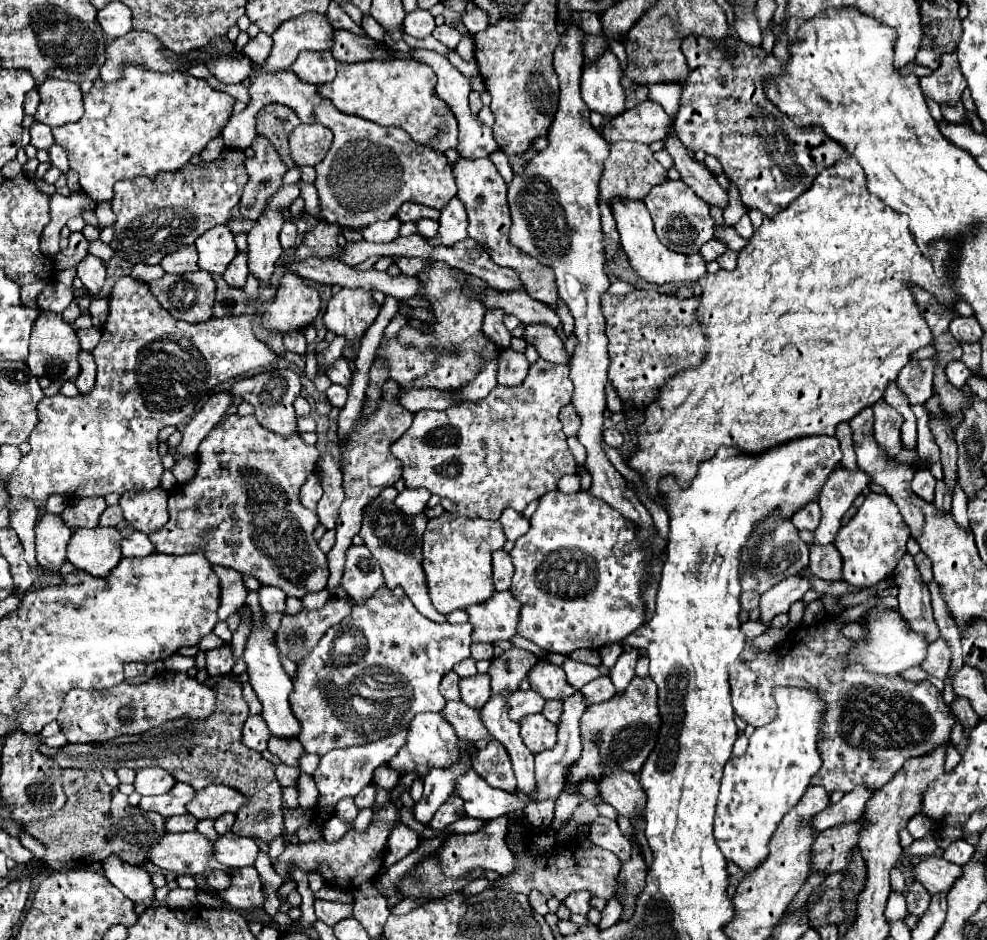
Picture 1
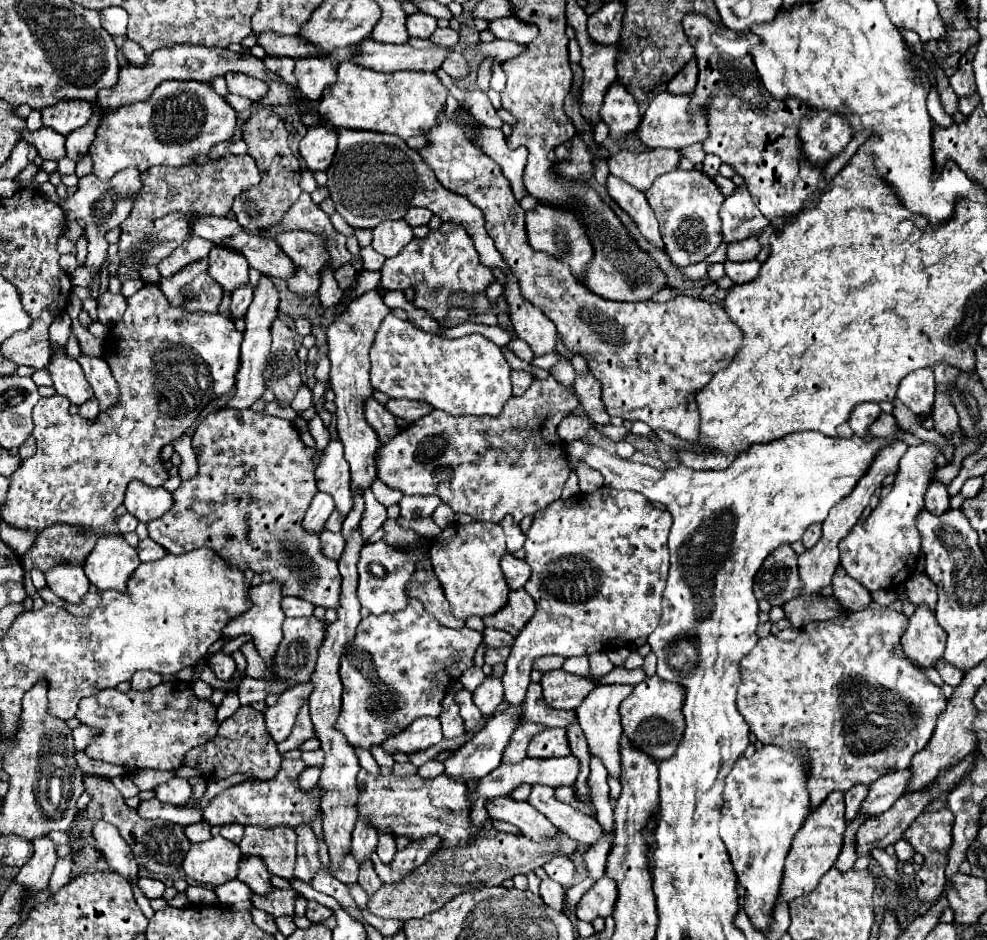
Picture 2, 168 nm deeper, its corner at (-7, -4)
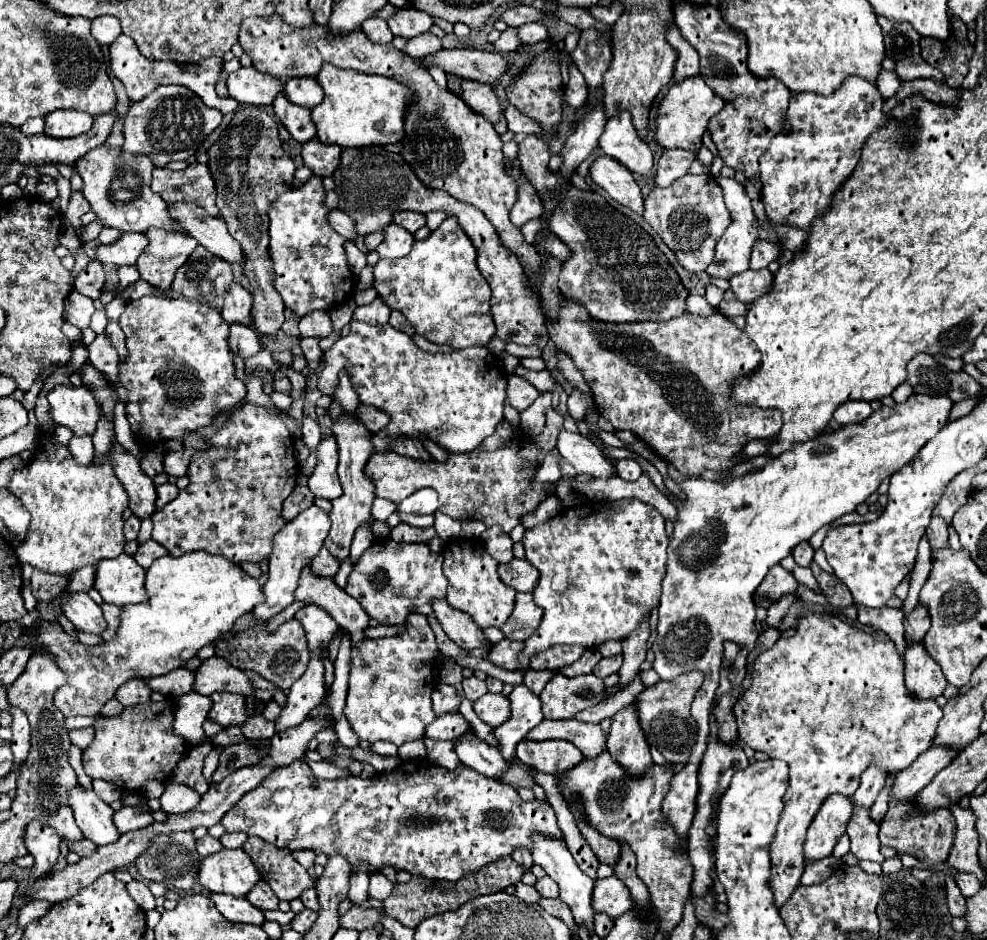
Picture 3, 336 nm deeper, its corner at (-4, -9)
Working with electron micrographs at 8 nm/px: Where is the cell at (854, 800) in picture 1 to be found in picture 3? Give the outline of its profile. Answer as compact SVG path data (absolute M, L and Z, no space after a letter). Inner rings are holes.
M931 746L929 752L923 752L921 756L917 756L917 760L909 768L905 768L905 772L897 774L891 794L903 800L921 792L937 772L941 772L945 766L953 762L953 758L957 758L957 754L959 750L953 752L953 748Z

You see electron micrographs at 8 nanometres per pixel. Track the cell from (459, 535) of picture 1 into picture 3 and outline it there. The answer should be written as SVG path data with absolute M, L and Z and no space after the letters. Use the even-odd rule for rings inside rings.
M455 538L445 542L443 546L443 572L449 580L447 590L447 602L449 606L467 612L477 626L489 628L489 626L501 626L513 612L515 604L515 590L505 586L497 574L497 560L493 560L485 548L479 544L473 544L465 538Z

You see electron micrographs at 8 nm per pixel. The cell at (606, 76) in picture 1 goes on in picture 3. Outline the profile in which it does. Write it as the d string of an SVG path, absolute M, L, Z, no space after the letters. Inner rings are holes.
M619 112L615 118L609 118L605 132L599 138L599 146L607 156L613 156L631 172L641 176L653 174L653 152L637 136L629 112Z

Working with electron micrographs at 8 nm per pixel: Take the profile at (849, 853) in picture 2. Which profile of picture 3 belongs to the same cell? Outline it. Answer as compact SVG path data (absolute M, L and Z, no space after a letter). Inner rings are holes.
M893 774L893 776L887 776L887 782L885 782L885 786L871 807L871 817L876 822L881 823L885 814L887 813L889 795L891 788L893 788L893 782L895 782L895 774Z

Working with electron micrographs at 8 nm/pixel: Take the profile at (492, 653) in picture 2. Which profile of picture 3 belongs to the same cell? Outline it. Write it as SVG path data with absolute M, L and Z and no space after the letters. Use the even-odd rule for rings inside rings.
M505 638L493 646L489 660L501 668L517 670L517 656L521 654L521 644L523 642L511 642Z

